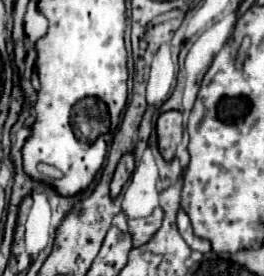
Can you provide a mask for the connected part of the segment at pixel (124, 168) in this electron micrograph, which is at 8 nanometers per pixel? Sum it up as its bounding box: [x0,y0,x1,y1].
[111,152,135,198]

